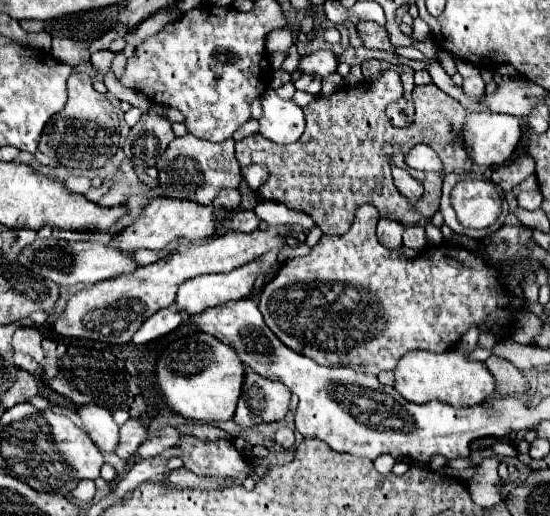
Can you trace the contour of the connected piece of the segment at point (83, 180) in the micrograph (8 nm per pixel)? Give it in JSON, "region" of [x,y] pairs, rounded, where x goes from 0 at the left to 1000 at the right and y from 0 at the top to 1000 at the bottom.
{"region":[[[122,341],[111,349],[111,357],[136,376],[155,376],[165,364],[165,349],[158,341]]]}

